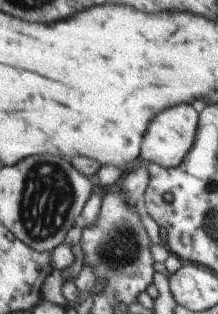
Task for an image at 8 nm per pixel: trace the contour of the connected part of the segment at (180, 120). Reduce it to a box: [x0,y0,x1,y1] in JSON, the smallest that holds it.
[142,105,199,168]

